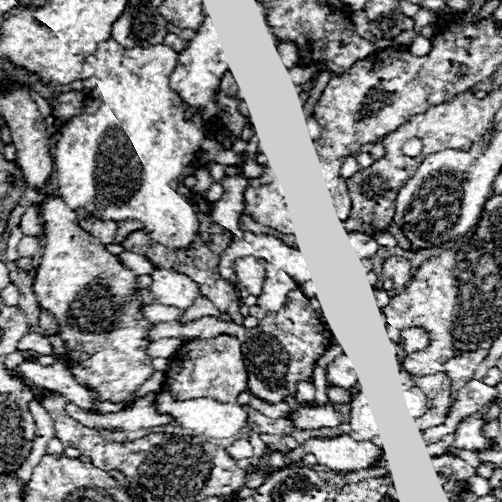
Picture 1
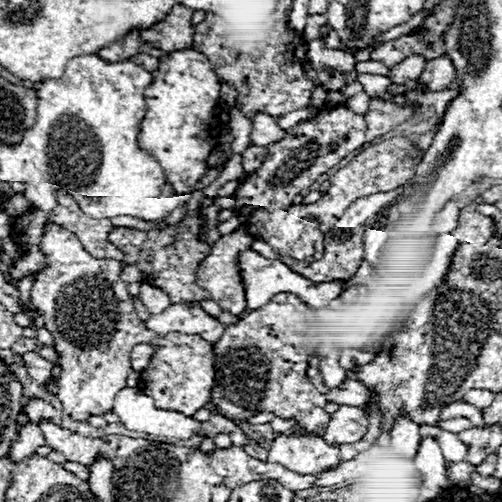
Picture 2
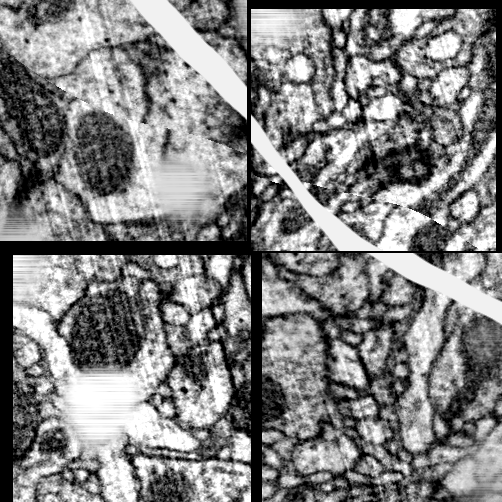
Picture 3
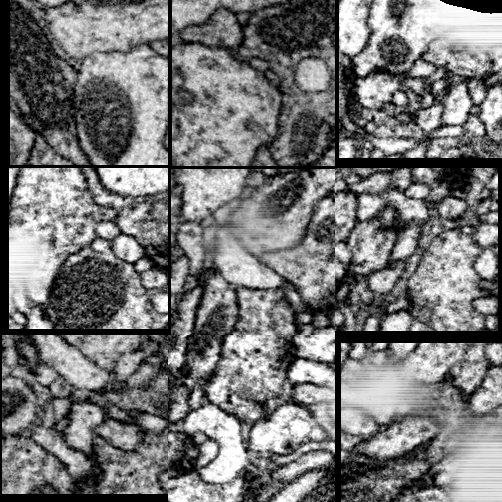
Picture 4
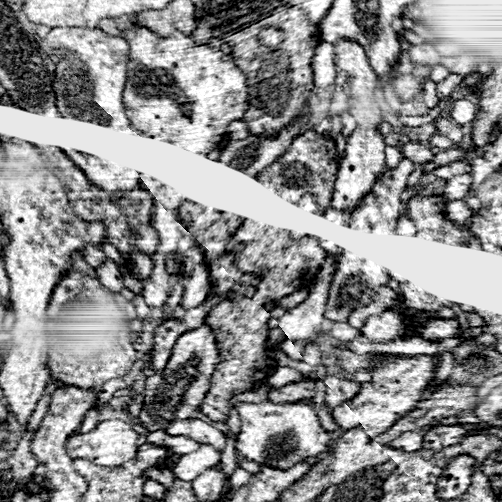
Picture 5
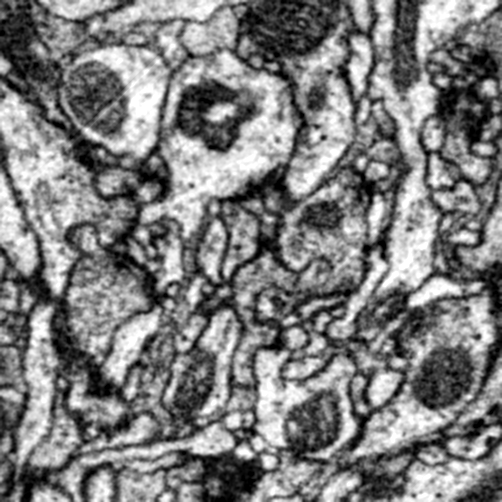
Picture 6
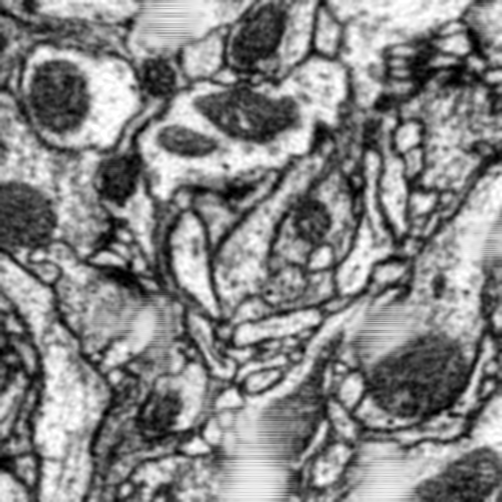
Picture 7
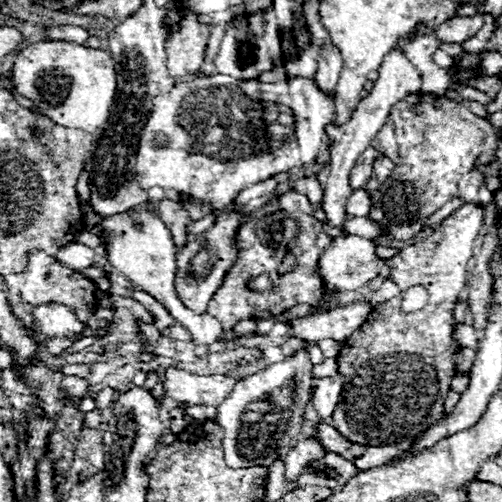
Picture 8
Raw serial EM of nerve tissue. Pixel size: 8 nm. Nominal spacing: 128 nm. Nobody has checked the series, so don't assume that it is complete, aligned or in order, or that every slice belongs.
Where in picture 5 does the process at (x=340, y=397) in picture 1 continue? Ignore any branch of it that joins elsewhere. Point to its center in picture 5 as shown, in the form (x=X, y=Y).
(x=241, y=326)

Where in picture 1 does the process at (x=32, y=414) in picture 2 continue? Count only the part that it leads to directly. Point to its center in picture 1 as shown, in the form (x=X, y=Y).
(x=142, y=416)

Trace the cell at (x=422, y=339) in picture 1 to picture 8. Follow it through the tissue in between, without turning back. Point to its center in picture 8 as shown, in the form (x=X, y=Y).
(x=181, y=386)

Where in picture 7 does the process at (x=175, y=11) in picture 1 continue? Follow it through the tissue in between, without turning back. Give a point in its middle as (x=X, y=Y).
(x=200, y=61)

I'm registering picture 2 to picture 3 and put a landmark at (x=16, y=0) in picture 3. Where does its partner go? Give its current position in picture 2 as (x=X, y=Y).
(x=9, y=0)

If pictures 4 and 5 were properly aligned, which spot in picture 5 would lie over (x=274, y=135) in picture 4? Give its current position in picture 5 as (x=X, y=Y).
(x=239, y=98)

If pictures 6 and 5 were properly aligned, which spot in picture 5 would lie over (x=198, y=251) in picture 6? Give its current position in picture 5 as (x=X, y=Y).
(x=167, y=285)

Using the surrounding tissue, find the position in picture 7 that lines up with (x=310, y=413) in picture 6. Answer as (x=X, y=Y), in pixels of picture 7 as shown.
(x=282, y=423)

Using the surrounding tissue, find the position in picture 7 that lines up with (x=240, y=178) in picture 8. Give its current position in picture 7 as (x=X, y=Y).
(x=274, y=164)

